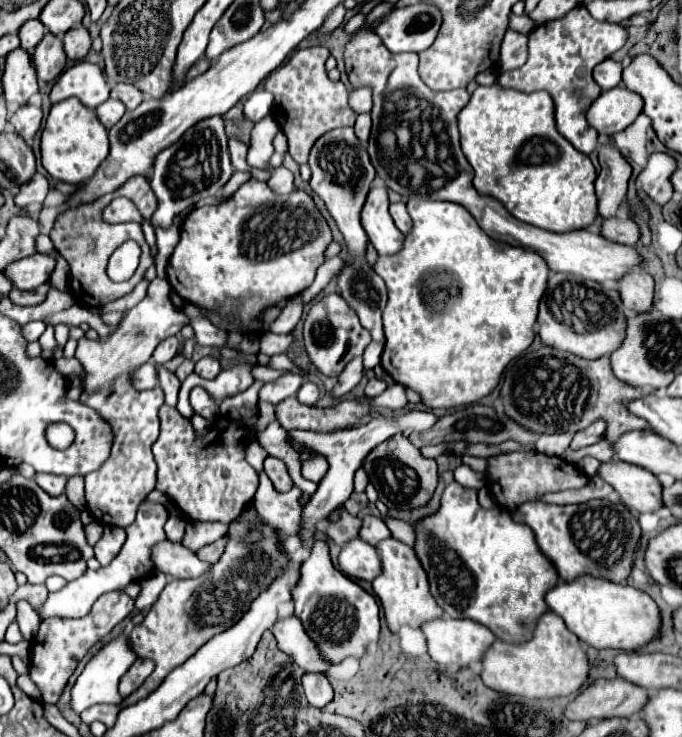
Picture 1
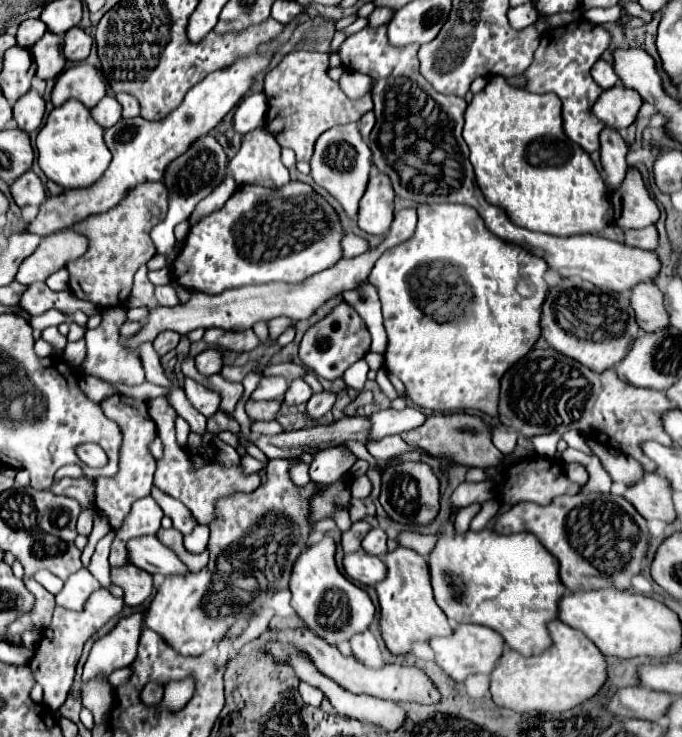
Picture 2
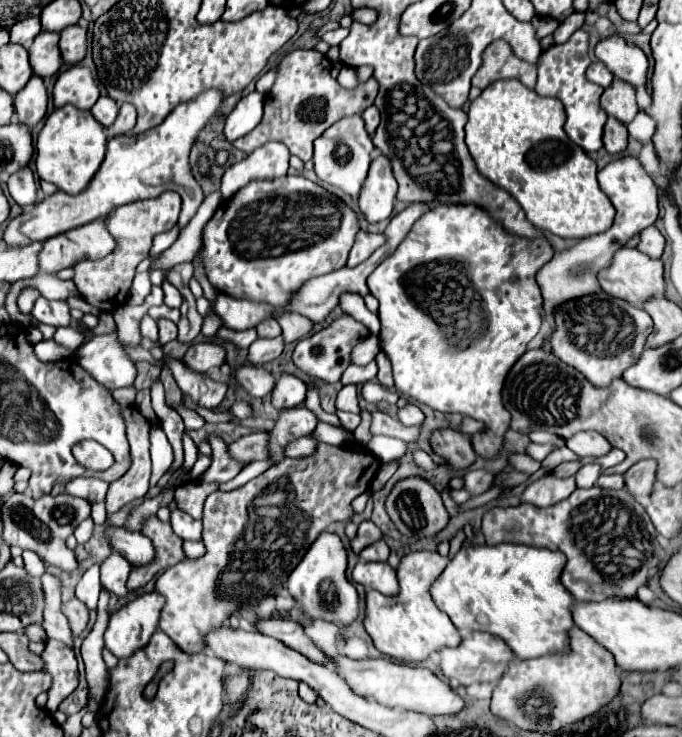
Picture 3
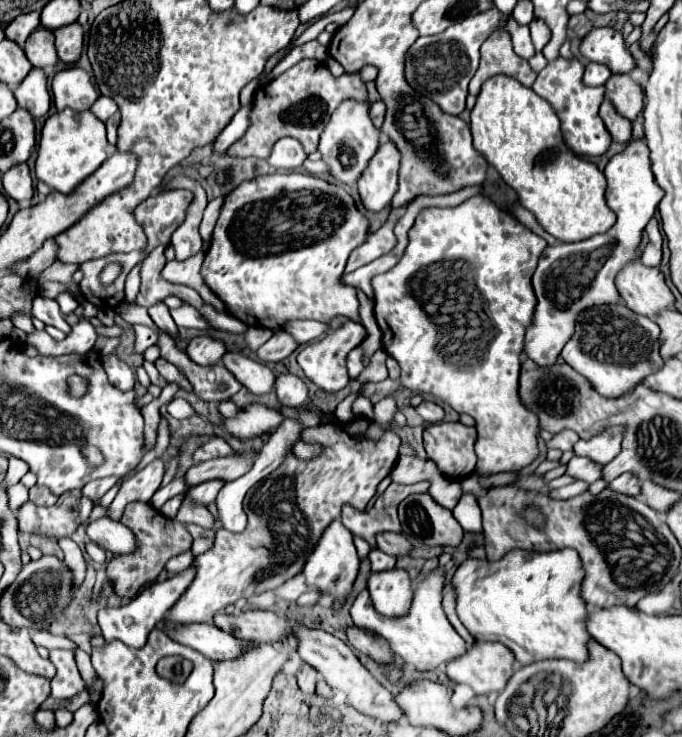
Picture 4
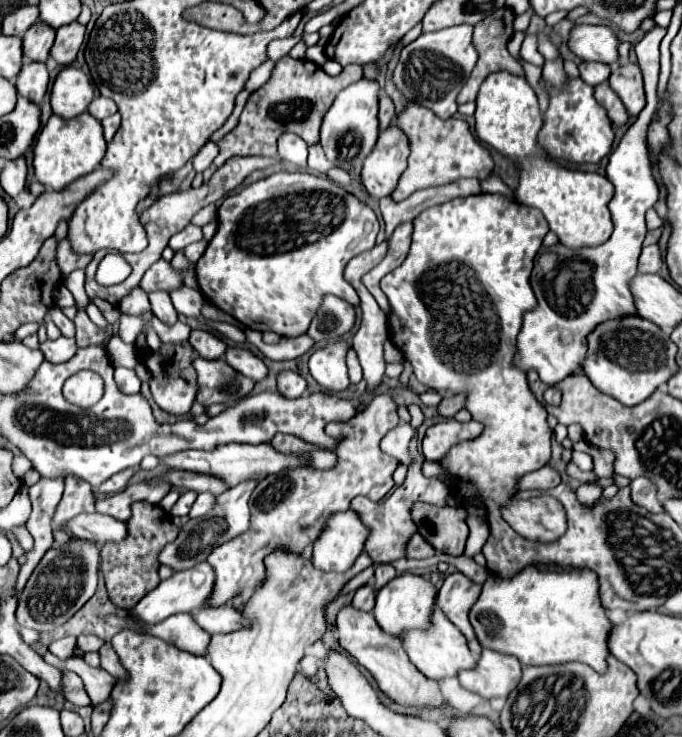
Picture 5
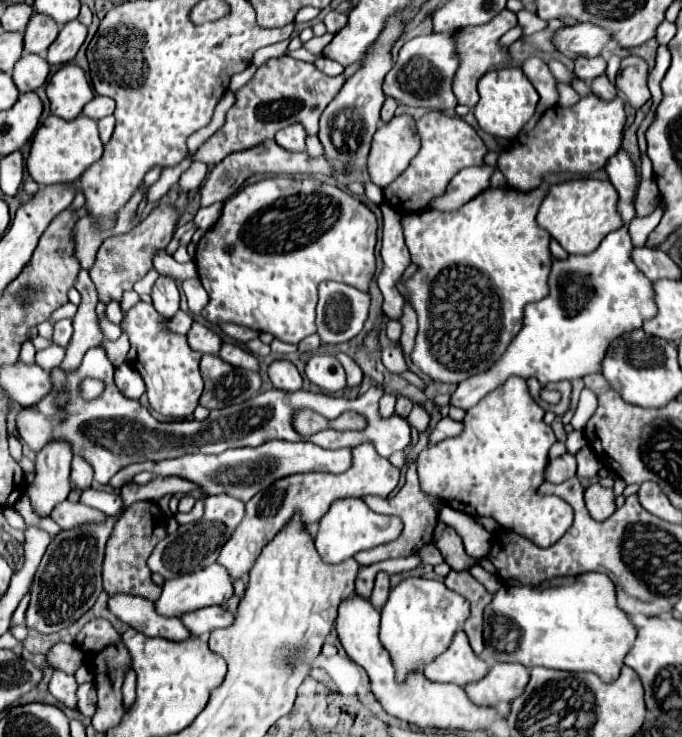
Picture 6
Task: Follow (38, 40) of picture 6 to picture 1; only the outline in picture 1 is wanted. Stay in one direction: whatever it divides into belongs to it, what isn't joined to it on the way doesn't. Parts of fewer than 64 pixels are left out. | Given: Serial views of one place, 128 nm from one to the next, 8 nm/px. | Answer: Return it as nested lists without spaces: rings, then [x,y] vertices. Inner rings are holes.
[[[46,34],[44,40],[34,48],[32,60],[36,64],[38,80],[44,80],[44,82],[56,80],[66,66],[66,54],[62,50],[62,40],[52,34]]]

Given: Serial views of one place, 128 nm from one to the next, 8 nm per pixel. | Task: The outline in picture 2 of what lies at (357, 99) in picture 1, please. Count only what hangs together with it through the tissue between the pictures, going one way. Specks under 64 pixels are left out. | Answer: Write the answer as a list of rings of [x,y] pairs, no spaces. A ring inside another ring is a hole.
[[[344,72],[342,78],[340,78],[340,88],[344,90],[344,94],[352,100],[356,98],[362,98],[370,92],[372,88],[372,78],[370,76],[364,76],[364,74],[358,74],[358,72]]]

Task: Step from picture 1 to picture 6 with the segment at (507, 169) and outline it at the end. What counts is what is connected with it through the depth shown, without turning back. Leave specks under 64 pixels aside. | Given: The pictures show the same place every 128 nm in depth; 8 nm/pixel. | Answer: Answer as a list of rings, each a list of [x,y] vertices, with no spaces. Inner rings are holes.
[[[500,68],[500,70],[486,72],[478,82],[478,94],[480,94],[480,100],[474,108],[474,114],[480,128],[486,134],[504,138],[504,140],[514,140],[522,132],[522,128],[530,122],[534,108],[540,100],[538,92],[524,76],[522,68]],[[568,180],[548,188],[548,196],[544,196],[536,220],[562,244],[568,254],[588,254],[598,248],[608,232],[620,226],[616,200],[618,192],[608,180]]]

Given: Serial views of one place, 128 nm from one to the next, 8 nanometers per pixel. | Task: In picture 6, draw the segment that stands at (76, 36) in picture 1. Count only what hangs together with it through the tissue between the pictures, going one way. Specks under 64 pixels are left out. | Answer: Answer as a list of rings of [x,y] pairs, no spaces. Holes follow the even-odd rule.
[[[78,20],[64,24],[58,38],[48,48],[48,64],[66,64],[66,62],[74,60],[74,56],[78,54],[80,46],[86,38],[86,32],[88,32],[88,28],[84,24],[80,24]]]

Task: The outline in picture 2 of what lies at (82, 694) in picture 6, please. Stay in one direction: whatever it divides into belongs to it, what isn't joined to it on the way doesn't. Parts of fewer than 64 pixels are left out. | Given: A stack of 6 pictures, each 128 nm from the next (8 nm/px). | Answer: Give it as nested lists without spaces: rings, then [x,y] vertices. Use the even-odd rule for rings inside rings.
[[[106,588],[100,592],[94,592],[88,598],[88,604],[84,606],[84,612],[68,612],[64,608],[56,608],[50,626],[46,626],[42,630],[42,640],[34,652],[34,658],[30,660],[30,668],[34,674],[34,680],[44,688],[44,704],[52,710],[58,710],[66,696],[68,690],[72,686],[74,680],[74,672],[76,672],[76,664],[78,658],[82,654],[82,648],[86,644],[86,640],[96,634],[106,622],[110,622],[114,616],[118,616],[124,608],[124,600],[112,596]]]

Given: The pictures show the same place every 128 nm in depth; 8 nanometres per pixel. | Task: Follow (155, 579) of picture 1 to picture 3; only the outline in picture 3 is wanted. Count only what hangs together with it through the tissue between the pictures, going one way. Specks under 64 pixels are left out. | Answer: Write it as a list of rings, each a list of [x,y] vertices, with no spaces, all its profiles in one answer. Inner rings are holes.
[[[112,552],[100,566],[100,572],[102,572],[102,586],[106,590],[110,590],[112,594],[116,594],[118,598],[124,598],[128,596],[128,576],[132,572],[132,566],[118,554],[118,552]]]

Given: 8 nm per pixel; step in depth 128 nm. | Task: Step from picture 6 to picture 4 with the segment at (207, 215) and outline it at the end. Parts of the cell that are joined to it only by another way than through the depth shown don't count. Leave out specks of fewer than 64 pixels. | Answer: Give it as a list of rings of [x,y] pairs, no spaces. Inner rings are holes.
[[[184,172],[176,174],[174,178],[170,178],[166,182],[166,190],[176,190],[176,188],[186,188],[192,192],[192,202],[188,206],[186,218],[172,234],[172,246],[176,250],[176,260],[182,262],[202,250],[202,238],[198,234],[198,226],[202,222],[202,212],[204,212],[208,200],[206,200],[206,192],[200,186],[200,182],[192,180]]]

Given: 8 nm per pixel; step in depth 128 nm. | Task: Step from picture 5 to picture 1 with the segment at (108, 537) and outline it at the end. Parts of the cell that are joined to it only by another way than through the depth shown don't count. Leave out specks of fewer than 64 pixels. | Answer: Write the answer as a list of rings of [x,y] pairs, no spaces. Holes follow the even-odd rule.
[[[166,540],[156,546],[156,570],[176,576],[176,578],[198,578],[212,568],[210,562],[204,562],[196,556],[194,550],[184,544],[174,544]]]

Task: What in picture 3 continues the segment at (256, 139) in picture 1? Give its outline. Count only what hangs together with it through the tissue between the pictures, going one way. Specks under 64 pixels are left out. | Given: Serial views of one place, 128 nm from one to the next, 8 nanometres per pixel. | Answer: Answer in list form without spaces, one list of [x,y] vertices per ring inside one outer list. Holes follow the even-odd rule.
[[[268,142],[226,168],[222,176],[222,198],[232,196],[252,180],[276,180],[288,172],[290,152],[280,142]]]

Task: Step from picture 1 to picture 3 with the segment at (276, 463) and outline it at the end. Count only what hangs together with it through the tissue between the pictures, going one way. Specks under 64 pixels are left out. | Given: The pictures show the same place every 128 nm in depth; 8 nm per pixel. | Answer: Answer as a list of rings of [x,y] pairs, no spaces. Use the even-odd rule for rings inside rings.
[[[320,444],[312,456],[290,458],[286,456],[276,466],[268,468],[264,474],[256,476],[238,490],[222,492],[216,490],[206,498],[204,518],[202,518],[202,540],[206,540],[206,554],[198,560],[184,560],[160,574],[156,580],[156,592],[166,600],[160,612],[160,630],[166,632],[180,650],[186,654],[198,654],[206,650],[204,638],[224,626],[224,622],[242,608],[256,606],[266,596],[276,596],[290,572],[304,558],[312,542],[322,530],[326,530],[336,520],[350,520],[350,502],[368,490],[378,462],[368,452],[346,446]]]

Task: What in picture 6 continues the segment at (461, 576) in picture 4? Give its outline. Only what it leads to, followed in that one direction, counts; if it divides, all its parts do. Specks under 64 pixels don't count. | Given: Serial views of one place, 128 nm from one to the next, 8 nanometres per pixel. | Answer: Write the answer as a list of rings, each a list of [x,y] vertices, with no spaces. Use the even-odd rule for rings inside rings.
[[[584,572],[570,584],[562,586],[502,586],[492,602],[490,610],[484,610],[484,646],[496,662],[520,662],[526,668],[544,666],[570,672],[594,672],[604,682],[616,680],[622,668],[622,660],[636,638],[636,628],[628,616],[616,606],[614,584],[608,576],[598,572]]]

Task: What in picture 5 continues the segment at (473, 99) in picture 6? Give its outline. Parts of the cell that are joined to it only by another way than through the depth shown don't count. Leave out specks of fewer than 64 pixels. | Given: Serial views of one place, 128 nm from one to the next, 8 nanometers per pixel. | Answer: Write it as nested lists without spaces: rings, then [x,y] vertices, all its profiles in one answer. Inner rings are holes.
[[[508,7],[500,8],[496,10],[492,16],[484,18],[484,22],[476,24],[474,26],[474,44],[476,44],[476,50],[478,50],[478,62],[470,74],[470,80],[468,84],[462,88],[460,96],[458,96],[458,104],[464,104],[464,102],[472,102],[476,100],[476,94],[478,94],[478,88],[480,84],[486,80],[486,76],[490,76],[492,72],[500,72],[500,70],[506,70],[510,74],[516,74],[516,76],[524,76],[524,70],[522,70],[522,64],[508,52],[506,44],[508,40],[512,38],[514,34],[514,28],[512,28],[512,20],[514,20],[514,12]]]

